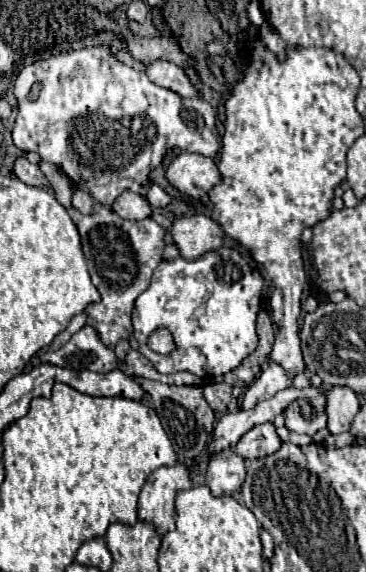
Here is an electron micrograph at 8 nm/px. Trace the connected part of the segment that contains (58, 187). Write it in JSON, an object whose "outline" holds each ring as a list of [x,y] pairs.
{"outline":[[[41,162],[39,168],[41,168],[41,172],[45,174],[45,178],[49,180],[55,198],[57,198],[65,208],[71,208],[73,190],[69,188],[69,178],[63,174],[63,170],[57,168],[57,166],[53,166],[53,164],[47,164],[47,162]]]}

